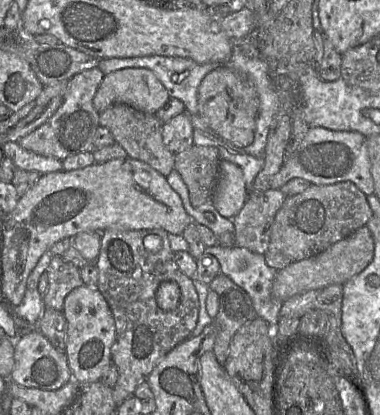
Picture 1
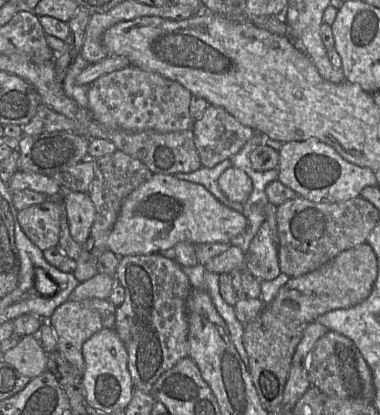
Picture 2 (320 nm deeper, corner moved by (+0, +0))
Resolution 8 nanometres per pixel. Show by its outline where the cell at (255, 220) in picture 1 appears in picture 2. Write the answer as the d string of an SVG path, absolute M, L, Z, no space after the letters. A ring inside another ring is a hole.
M266 220L245 254L245 267L259 281L273 280L281 273L277 244Z

